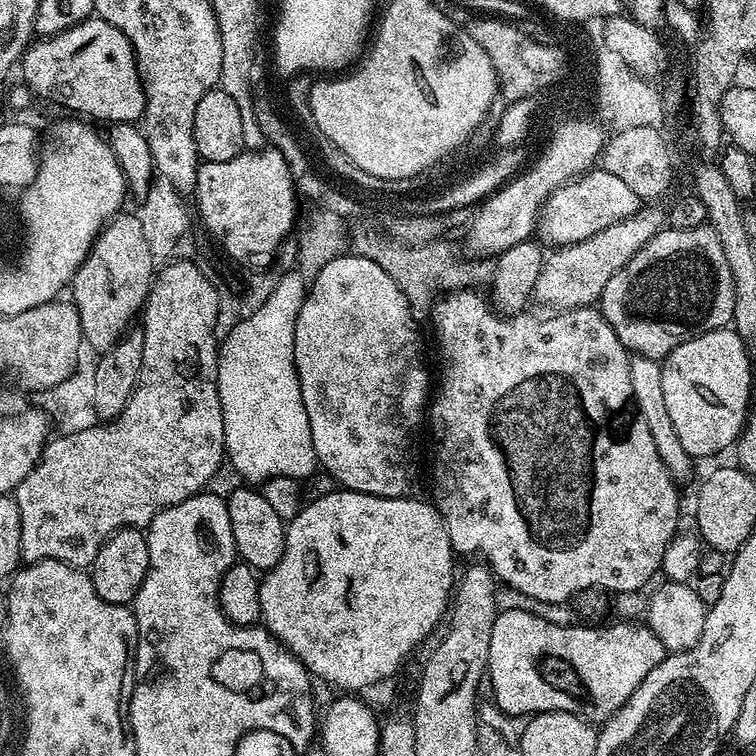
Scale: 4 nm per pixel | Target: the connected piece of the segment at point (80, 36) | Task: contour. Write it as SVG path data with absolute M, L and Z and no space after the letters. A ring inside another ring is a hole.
M89 18L70 30L29 43L22 57L23 68L23 83L35 95L37 92L42 99L69 108L72 111L69 113L93 121L108 120L109 125L135 125L143 117L144 84L140 80L136 55L126 34L110 26L110 22Z

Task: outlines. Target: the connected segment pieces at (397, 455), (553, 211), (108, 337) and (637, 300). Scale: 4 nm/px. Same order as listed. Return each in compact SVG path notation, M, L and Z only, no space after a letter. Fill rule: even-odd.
M343 254L322 267L316 280L307 289L302 310L298 310L298 318L294 326L294 362L298 382L302 390L302 402L306 406L306 418L310 418L310 434L314 438L314 450L319 467L324 468L337 480L341 489L350 492L365 492L371 496L409 495L408 487L412 484L412 468L408 465L408 439L412 431L425 419L426 405L430 400L430 384L428 388L428 372L424 369L424 344L420 341L421 325L411 314L410 306L402 292L394 284L378 263L370 258L357 254Z
M589 170L548 195L538 217L538 236L540 232L539 239L548 246L582 242L582 238L590 238L590 234L606 230L606 226L634 215L641 207L640 196L634 194L634 190L626 186L626 182L603 170Z
M117 214L105 224L99 240L92 243L88 257L76 271L71 282L71 303L76 305L78 318L84 335L83 343L103 354L119 342L124 333L133 327L132 319L148 300L148 291L152 289L154 279L154 257L146 234L142 234L142 222L139 215L124 216Z
M711 224L694 226L694 230L665 226L638 250L638 254L634 254L634 258L630 258L630 262L626 262L626 266L622 266L622 270L618 270L618 274L614 274L614 278L610 278L610 282L606 282L598 307L629 353L663 361L675 348L682 346L682 342L703 332L729 327L734 314L735 293L730 262L726 262L722 250L722 238L718 238Z

